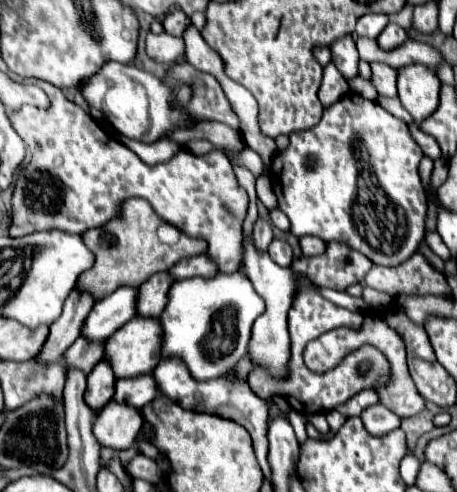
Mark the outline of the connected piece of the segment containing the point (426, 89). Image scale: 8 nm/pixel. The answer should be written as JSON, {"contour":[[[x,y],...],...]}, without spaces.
{"contour":[[[414,64],[398,70],[398,96],[418,124],[438,108],[440,86],[440,78],[428,66]]]}

